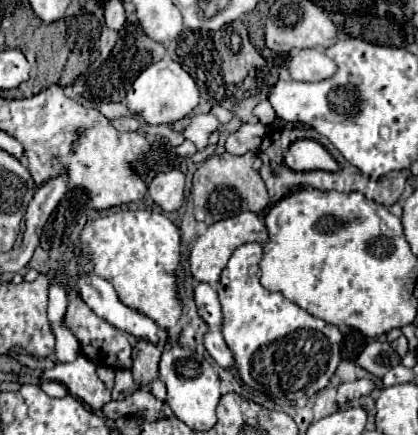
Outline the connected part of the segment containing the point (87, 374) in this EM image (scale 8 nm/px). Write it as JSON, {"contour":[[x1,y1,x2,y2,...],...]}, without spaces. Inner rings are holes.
{"contour":[[80,355,72,363,56,363,52,369,44,371,44,379,66,385,70,395,82,399,96,411,110,401,110,391,98,379,96,365,88,357]]}

